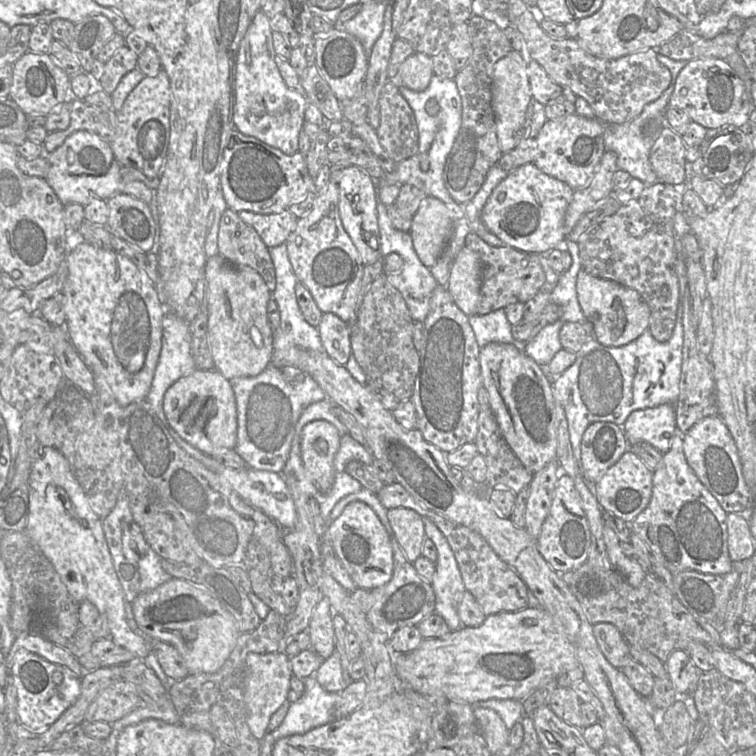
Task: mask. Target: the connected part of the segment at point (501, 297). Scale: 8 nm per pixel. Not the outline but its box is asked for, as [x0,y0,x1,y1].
[465,231,548,315]

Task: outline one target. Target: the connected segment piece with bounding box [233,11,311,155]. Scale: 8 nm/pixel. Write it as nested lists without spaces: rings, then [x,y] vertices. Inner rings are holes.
[[[258,11],[241,40],[236,54],[233,122],[235,129],[244,135],[253,136],[281,150],[286,155],[292,155],[299,150],[299,135],[302,131],[305,111],[311,103],[300,90],[291,89],[286,85],[275,62],[275,57],[270,18]]]

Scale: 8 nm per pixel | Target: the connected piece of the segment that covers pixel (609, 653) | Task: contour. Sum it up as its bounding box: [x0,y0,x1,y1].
[593,622,630,669]

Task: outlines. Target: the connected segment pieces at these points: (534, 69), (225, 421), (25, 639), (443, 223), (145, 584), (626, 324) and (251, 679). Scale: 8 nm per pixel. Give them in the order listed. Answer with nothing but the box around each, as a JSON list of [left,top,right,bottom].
[[527,60,577,105],[163,369,237,455],[5,634,85,677],[410,198,454,268],[102,491,172,604],[576,269,651,346],[244,652,292,740]]

